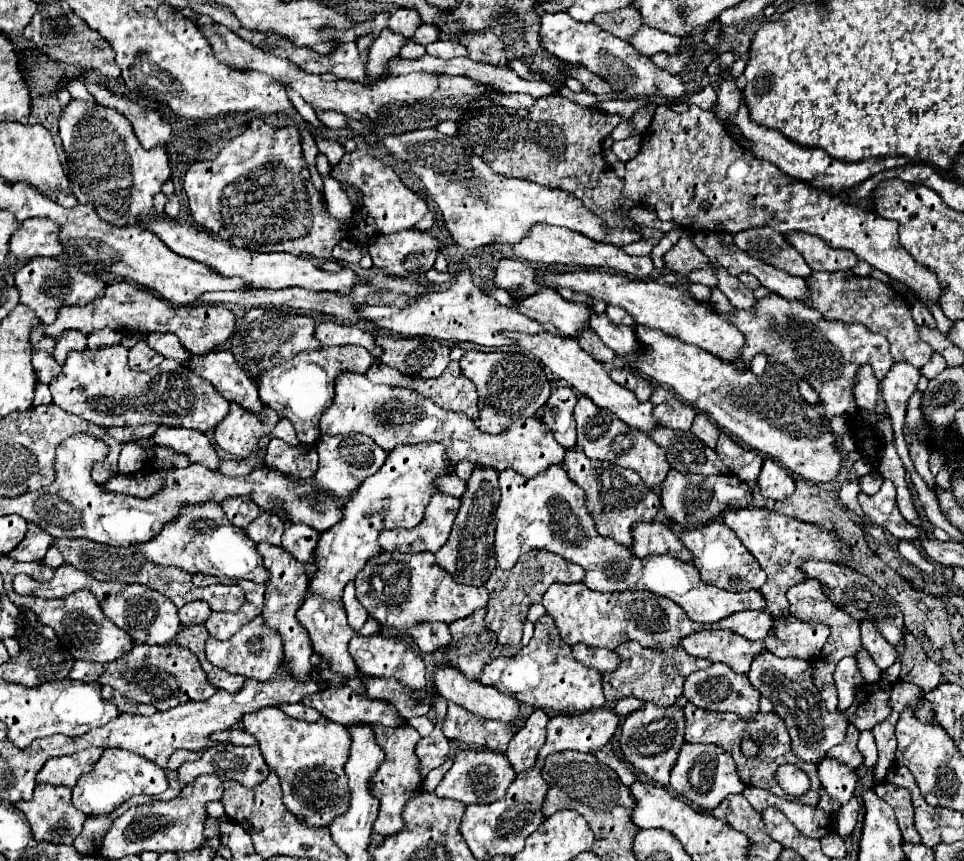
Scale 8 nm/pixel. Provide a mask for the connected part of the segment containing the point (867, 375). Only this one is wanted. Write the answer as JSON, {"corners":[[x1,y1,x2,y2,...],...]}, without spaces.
{"corners":[[863,365,857,371,857,381,855,381,855,387,853,387,857,407,861,411,873,413,875,407,877,407,877,391,879,391,879,381,873,375,873,369,869,365]]}

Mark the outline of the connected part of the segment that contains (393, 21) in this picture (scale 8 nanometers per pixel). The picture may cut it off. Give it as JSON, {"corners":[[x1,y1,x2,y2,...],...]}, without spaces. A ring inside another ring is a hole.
{"corners":[[399,7,397,11,391,13,389,29,397,31,397,33,403,33,405,37,413,37,415,29,417,29,421,23,423,23,423,21,421,21,417,9,411,9,411,7]]}

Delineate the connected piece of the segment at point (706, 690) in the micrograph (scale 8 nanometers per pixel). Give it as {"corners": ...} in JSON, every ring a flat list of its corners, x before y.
{"corners":[[713,663,709,669,703,671,695,671,685,679,683,685,683,697,687,701,691,701,693,705,701,707,701,709,713,709,713,711,733,711,737,713,741,719,749,719,753,713,759,711,759,691,755,687,751,687,747,675,735,673,731,667,723,665,723,663]]}

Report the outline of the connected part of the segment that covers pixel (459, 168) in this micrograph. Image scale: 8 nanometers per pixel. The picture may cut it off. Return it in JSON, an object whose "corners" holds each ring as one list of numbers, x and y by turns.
{"corners":[[415,129,403,135,387,135,377,139,379,145,389,147,393,155,397,155,413,169,415,175,423,179,423,185,443,213,443,221,453,241,461,247,475,249,493,243,513,245,521,241,529,227,539,221,549,225,563,225,587,235,589,239,613,245,625,245,641,239,637,233,627,229,609,231,603,227,601,219,597,219,575,195,567,191,549,189,527,179,511,179,493,173,493,169,481,157,473,155,459,137,447,137,435,129]]}

